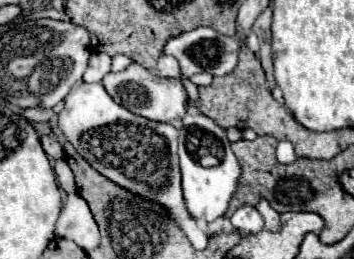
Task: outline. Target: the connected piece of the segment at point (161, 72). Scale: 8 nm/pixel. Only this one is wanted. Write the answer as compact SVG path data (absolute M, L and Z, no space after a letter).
M161 56L155 70L157 76L169 76L169 78L181 78L181 68L177 66L177 60L173 56Z

